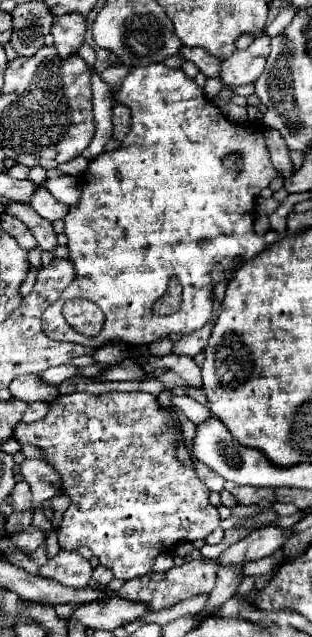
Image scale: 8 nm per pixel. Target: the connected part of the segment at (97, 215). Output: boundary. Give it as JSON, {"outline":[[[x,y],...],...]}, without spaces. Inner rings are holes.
{"outline":[[[151,64],[151,66],[143,66],[143,68],[133,68],[127,78],[123,80],[123,86],[121,86],[121,92],[117,96],[117,102],[125,104],[131,108],[131,114],[133,114],[133,124],[131,124],[131,130],[129,134],[125,136],[125,140],[121,142],[121,146],[115,150],[115,152],[107,152],[107,154],[101,154],[97,156],[95,160],[89,162],[89,168],[87,172],[81,176],[81,200],[77,206],[71,206],[69,208],[69,214],[65,218],[65,234],[69,238],[67,246],[69,246],[69,258],[71,262],[75,264],[75,282],[63,290],[61,298],[49,306],[43,314],[43,332],[47,336],[51,336],[53,340],[61,340],[61,342],[77,342],[77,344],[85,344],[85,346],[105,346],[107,342],[113,342],[113,340],[121,340],[129,346],[141,346],[141,344],[151,344],[159,338],[165,338],[169,334],[189,334],[189,332],[195,332],[199,328],[203,328],[209,318],[211,318],[211,296],[213,296],[213,282],[209,278],[209,272],[211,272],[211,266],[213,264],[221,264],[223,272],[225,272],[225,278],[229,280],[233,274],[233,270],[237,268],[235,260],[247,260],[255,254],[259,254],[263,248],[265,248],[265,242],[261,236],[255,234],[253,230],[253,204],[255,204],[255,198],[259,196],[259,192],[269,186],[269,182],[277,176],[273,164],[271,164],[271,158],[269,158],[269,150],[267,150],[267,144],[265,144],[265,134],[261,130],[261,126],[249,122],[249,124],[233,124],[229,122],[221,112],[219,108],[209,100],[205,98],[203,90],[197,88],[197,84],[193,80],[189,80],[179,68],[167,68],[163,64]],[[231,152],[239,152],[243,156],[243,164],[241,164],[241,170],[235,172],[235,170],[227,170],[223,168],[221,164],[221,158],[231,154]],[[171,276],[177,276],[181,286],[183,286],[183,302],[181,302],[181,310],[173,316],[153,316],[153,304],[157,298],[161,298],[165,294],[165,288],[169,284],[169,278]],[[73,298],[85,298],[85,300],[91,300],[95,302],[103,314],[105,314],[105,324],[103,324],[103,330],[95,337],[88,337],[86,335],[78,333],[71,328],[65,321],[63,316],[63,306],[65,302],[73,300]]]}

